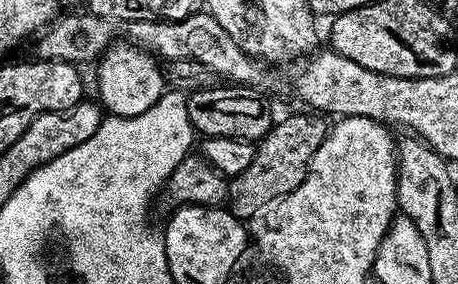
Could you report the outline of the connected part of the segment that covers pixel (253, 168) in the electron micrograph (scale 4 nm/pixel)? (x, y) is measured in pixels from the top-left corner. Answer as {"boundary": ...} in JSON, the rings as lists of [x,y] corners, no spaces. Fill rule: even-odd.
{"boundary":[[[304,114],[308,115],[288,115],[281,123],[280,120],[273,122],[268,134],[256,143],[254,161],[250,161],[242,173],[231,176],[226,207],[237,219],[251,220],[264,207],[294,193],[308,176],[308,166],[312,164],[318,145],[322,145],[324,136],[328,134],[329,124],[319,114]]]}

